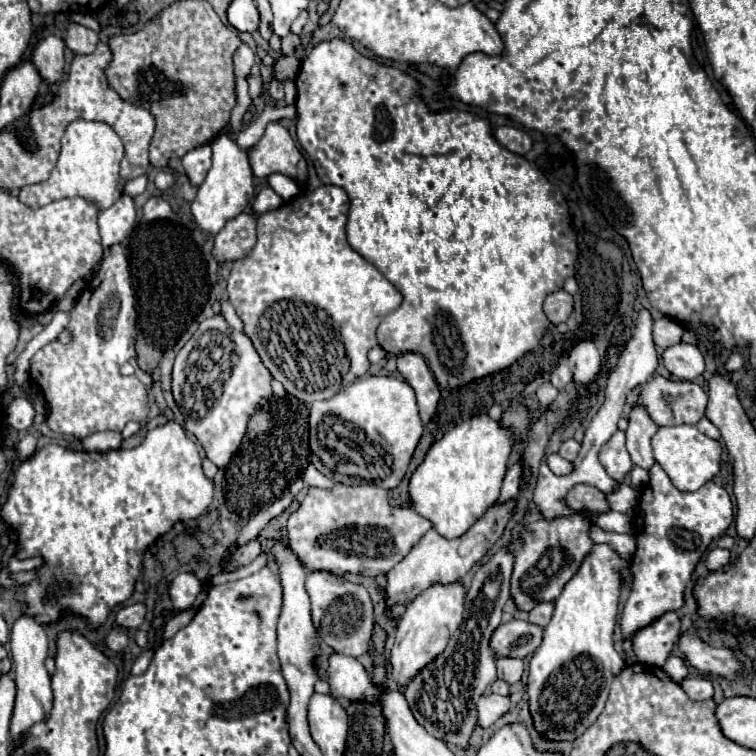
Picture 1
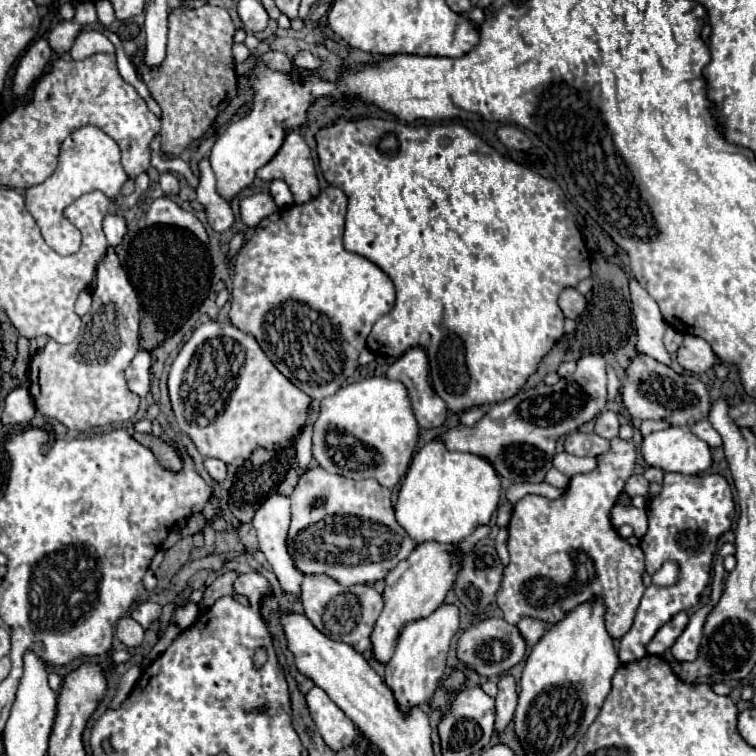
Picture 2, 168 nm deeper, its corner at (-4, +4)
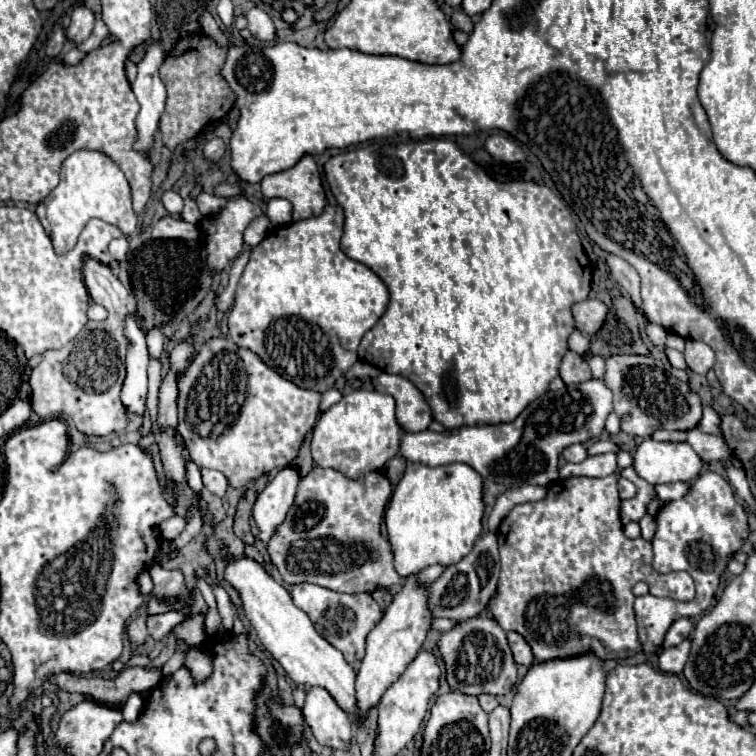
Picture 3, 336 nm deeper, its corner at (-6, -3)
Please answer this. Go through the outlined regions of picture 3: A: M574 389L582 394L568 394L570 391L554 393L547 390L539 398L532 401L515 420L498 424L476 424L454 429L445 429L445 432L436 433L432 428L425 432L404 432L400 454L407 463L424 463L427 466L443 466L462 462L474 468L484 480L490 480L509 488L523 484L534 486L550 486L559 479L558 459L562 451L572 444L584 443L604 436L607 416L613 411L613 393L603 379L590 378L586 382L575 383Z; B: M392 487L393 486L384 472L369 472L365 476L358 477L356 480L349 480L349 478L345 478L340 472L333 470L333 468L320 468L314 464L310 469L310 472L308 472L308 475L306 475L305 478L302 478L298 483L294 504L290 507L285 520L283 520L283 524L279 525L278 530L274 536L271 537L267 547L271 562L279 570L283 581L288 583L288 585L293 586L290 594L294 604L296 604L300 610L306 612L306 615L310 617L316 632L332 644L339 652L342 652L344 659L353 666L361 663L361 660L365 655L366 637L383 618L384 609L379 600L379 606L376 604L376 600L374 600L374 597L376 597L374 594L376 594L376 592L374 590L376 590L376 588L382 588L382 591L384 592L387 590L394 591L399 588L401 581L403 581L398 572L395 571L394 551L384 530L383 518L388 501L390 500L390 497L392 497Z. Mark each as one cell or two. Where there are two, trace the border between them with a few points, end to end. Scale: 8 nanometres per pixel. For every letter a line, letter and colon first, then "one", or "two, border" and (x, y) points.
A: one
B: two, border (292, 585), (310, 582), (335, 591), (349, 593), (370, 592), (373, 594)

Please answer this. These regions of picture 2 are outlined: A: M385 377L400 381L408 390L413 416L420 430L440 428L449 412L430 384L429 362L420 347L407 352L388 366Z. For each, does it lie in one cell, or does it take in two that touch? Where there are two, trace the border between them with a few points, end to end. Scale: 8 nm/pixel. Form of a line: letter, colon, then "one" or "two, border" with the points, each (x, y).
A: one

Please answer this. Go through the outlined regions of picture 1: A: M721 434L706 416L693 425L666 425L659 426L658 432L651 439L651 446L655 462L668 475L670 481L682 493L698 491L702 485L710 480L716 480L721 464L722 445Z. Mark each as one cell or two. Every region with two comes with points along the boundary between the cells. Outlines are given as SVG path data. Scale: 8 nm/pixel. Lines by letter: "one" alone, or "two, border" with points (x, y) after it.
A: two, border (695, 427), (707, 436), (719, 440)

